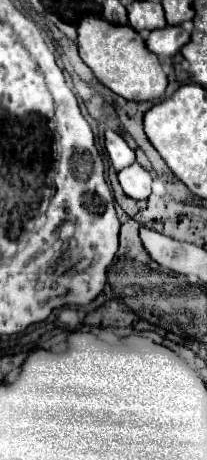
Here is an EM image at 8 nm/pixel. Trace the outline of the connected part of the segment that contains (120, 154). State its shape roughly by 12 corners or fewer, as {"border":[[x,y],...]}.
{"border":[[106,131],[106,151],[116,171],[136,161],[116,131]]}

